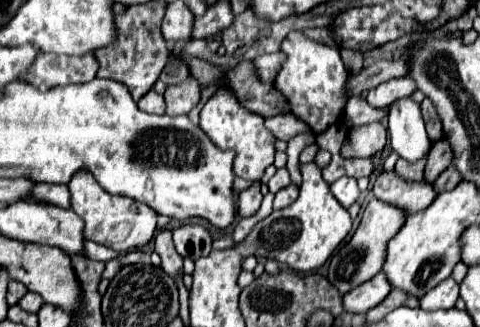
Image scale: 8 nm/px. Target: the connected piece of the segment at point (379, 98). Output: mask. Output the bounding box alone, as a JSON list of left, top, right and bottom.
[368,77,416,107]

